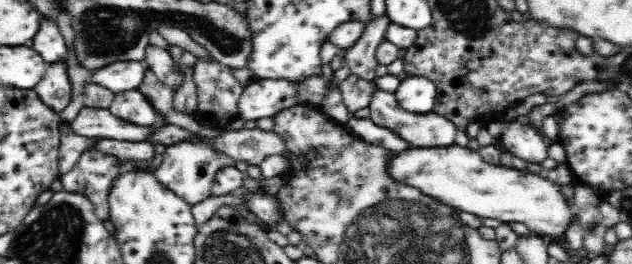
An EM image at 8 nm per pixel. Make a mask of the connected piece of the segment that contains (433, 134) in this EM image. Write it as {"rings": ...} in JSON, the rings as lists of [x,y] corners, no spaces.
{"rings":[[[377,89],[373,93],[371,105],[369,105],[369,119],[379,125],[389,129],[393,135],[397,135],[399,139],[403,139],[405,143],[409,143],[411,147],[451,147],[457,139],[457,127],[453,125],[453,121],[437,115],[437,113],[411,113],[399,107],[395,93],[389,91],[381,91]]]}

